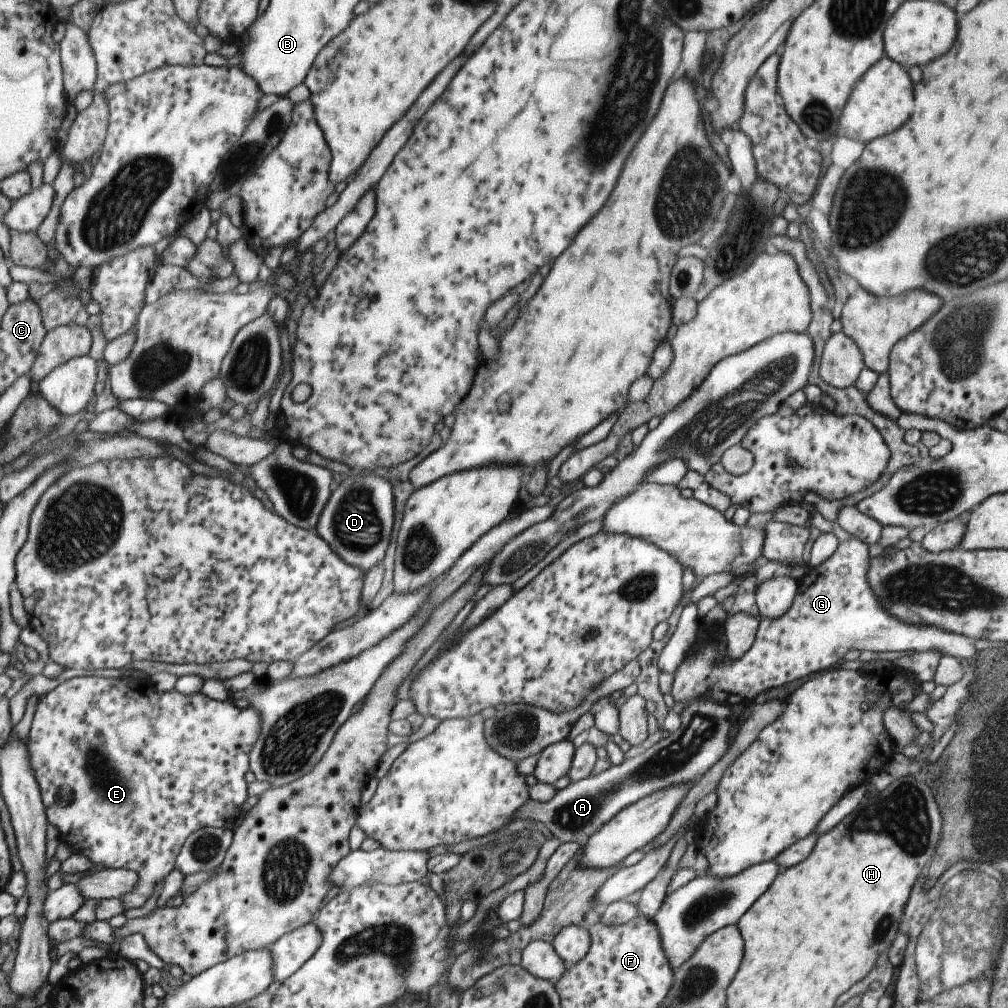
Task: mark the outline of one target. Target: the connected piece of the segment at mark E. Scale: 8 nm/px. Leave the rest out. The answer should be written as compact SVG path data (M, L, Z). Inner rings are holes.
M82 676L62 680L56 688L41 697L30 727L26 748L48 822L58 828L61 840L72 848L74 854L87 856L95 865L102 864L108 869L132 869L139 874L137 887L120 898L124 903L125 911L141 907L147 898L151 897L155 882L162 880L175 868L176 857L190 834L206 826L233 829L237 825L236 822L242 815L242 804L248 796L244 774L249 770L250 751L260 736L262 723L262 715L252 705L239 709L231 698L218 701L206 697L201 692L191 695L176 690L157 692L149 680L129 676L118 678Z

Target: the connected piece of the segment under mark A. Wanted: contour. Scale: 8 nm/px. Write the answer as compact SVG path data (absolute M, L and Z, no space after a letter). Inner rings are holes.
M706 699L692 701L682 710L680 716L680 727L667 738L662 737L641 754L624 759L622 764L610 765L599 774L572 781L548 802L539 803L530 799L518 810L513 820L529 818L542 822L561 843L577 842L583 847L597 830L626 808L628 802L640 800L672 785L694 784L725 755L729 747L730 725L736 717L732 716L729 706Z

